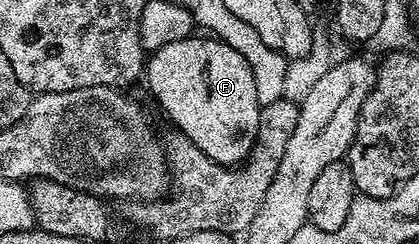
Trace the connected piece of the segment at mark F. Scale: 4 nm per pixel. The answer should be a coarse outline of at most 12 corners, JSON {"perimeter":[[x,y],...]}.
{"perimeter":[[194,35],[143,70],[203,155],[249,157],[263,106],[247,59]]}

